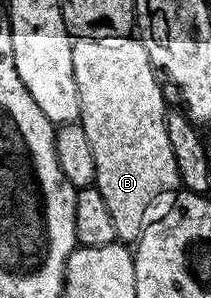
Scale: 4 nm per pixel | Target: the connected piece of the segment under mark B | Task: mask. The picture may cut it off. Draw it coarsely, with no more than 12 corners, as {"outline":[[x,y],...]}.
{"outline":[[135,36],[72,41],[77,120],[116,239],[180,187]]}

